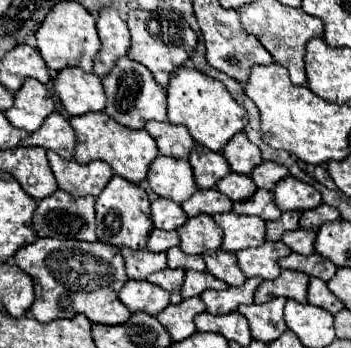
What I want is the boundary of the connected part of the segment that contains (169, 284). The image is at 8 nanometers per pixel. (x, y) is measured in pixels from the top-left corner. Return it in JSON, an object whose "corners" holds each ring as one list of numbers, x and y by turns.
{"corners":[[166,268,166,270,160,270,160,272,154,272,146,278,148,282,156,284,156,286,162,286,164,290,170,292,170,302,172,304,178,304,182,302,182,296,180,296,180,288,182,288,182,282,184,282,184,270,178,268,178,270,172,270,172,268]]}

